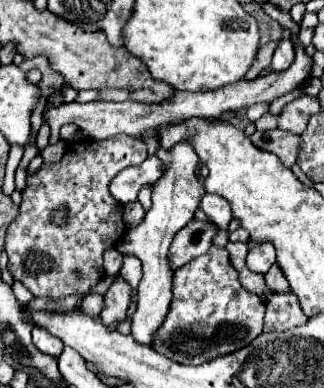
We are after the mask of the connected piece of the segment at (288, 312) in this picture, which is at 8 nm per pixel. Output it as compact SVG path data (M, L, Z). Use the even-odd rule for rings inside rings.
M265 293L265 333L269 331L287 331L291 327L303 325L307 321L305 313L299 307L299 301L293 293Z

